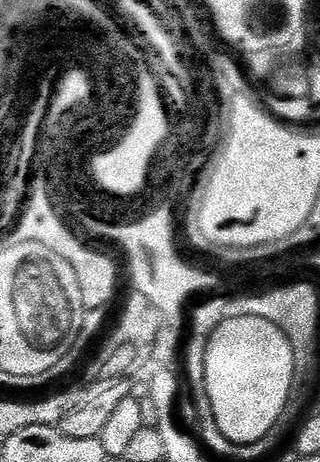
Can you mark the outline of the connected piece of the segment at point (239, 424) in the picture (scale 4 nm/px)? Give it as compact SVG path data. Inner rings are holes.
M236 313L210 337L204 384L218 429L231 443L255 445L276 428L292 396L296 362L290 341L273 323L255 313Z

